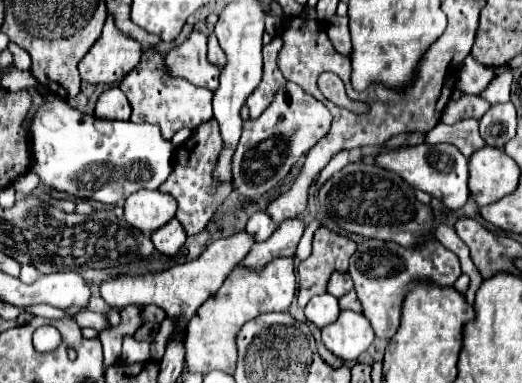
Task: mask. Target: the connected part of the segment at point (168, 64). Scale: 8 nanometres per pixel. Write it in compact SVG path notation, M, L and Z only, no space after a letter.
M193 31L187 41L179 47L173 47L165 57L165 73L171 77L187 79L193 85L203 85L211 91L219 87L221 69L211 65L205 57L207 37Z

